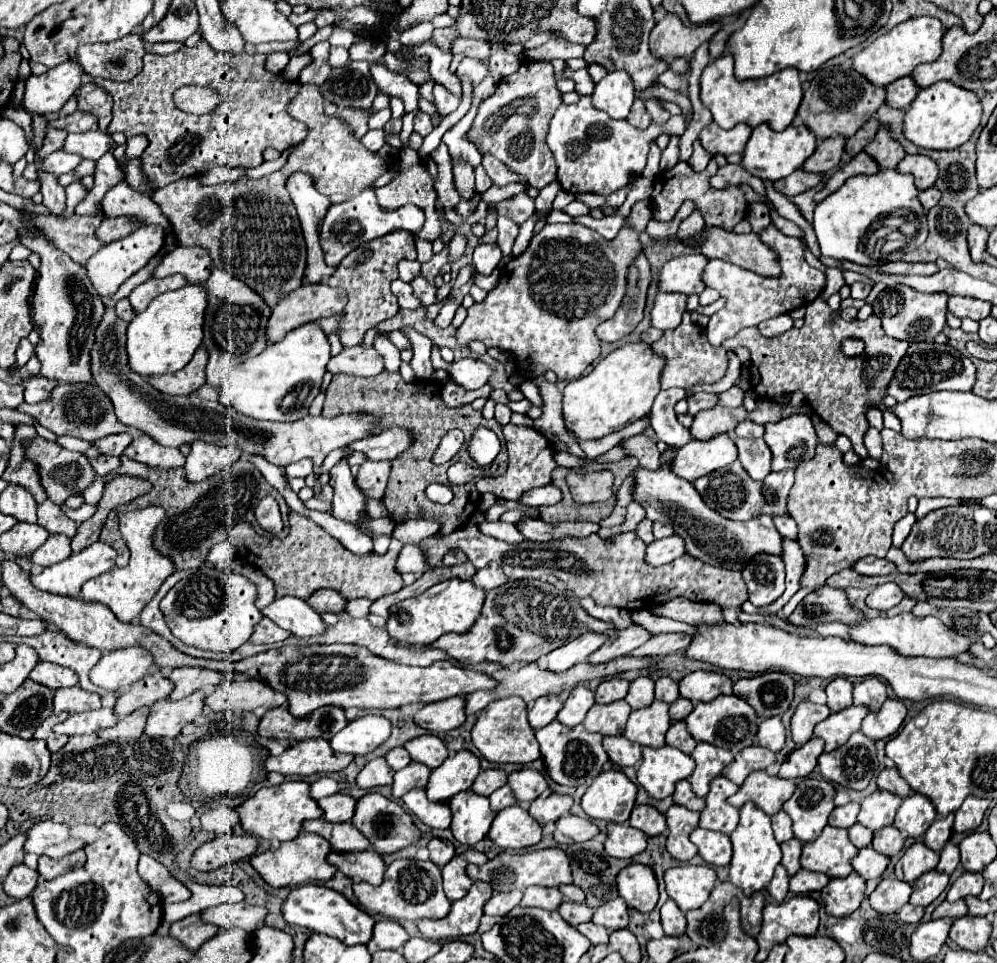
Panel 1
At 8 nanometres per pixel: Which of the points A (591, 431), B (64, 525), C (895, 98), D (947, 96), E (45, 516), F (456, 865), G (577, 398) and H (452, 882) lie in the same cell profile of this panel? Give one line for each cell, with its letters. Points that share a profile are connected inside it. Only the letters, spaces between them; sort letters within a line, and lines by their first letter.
A G
B E
C
D
F H

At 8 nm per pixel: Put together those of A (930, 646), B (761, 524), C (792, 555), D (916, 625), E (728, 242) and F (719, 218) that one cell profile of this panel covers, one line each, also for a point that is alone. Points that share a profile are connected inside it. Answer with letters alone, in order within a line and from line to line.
A D
B
C
E
F

